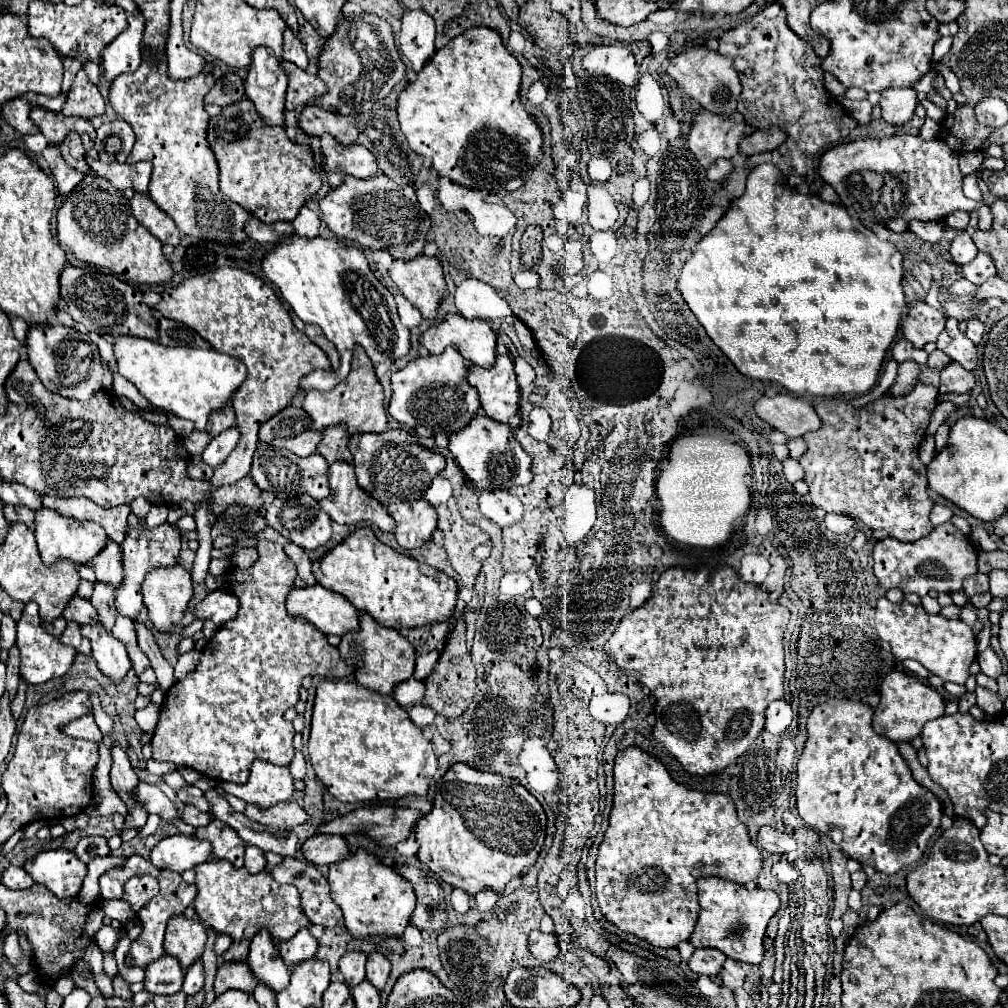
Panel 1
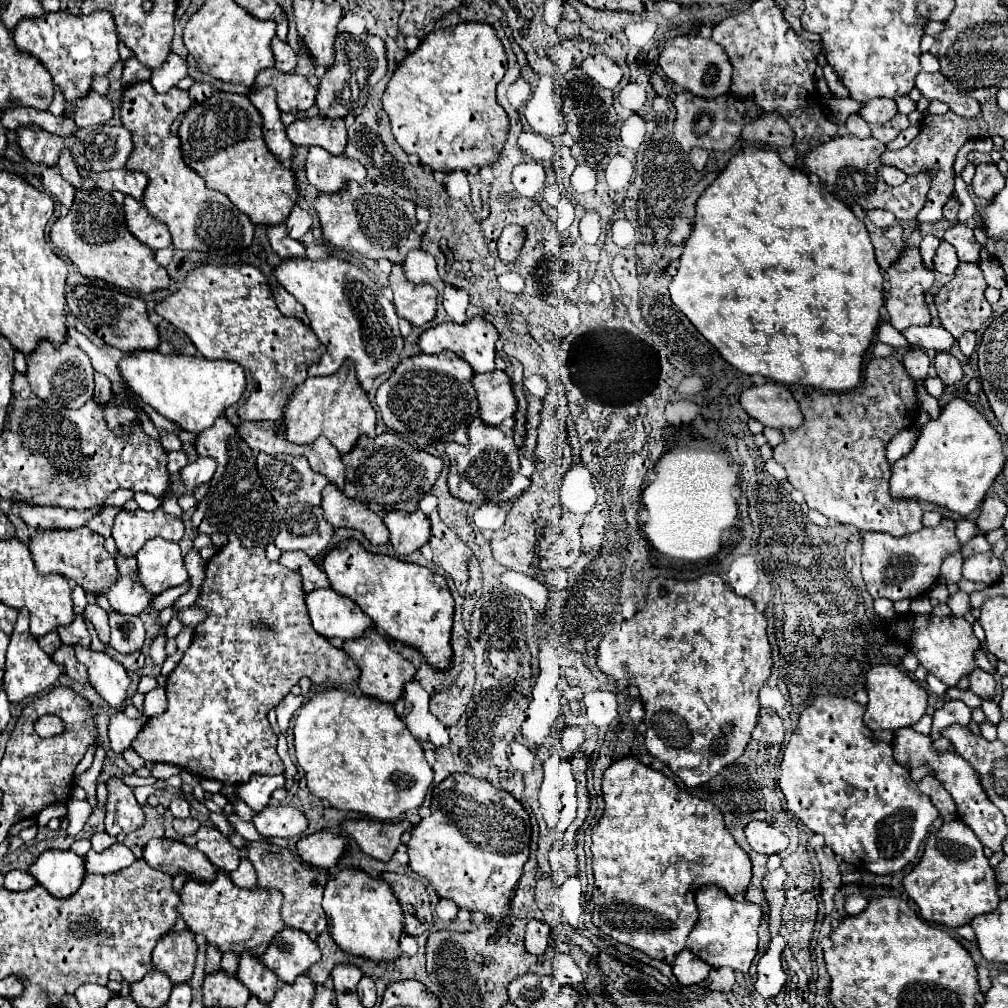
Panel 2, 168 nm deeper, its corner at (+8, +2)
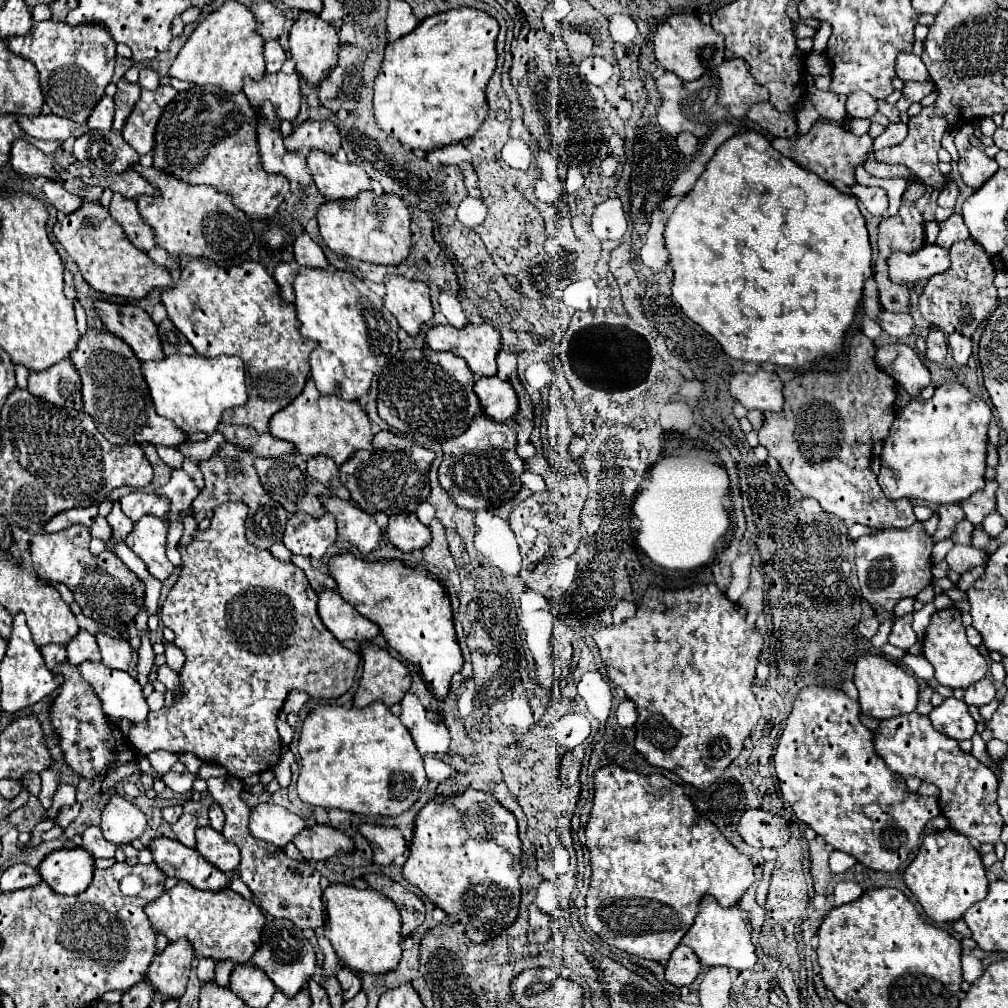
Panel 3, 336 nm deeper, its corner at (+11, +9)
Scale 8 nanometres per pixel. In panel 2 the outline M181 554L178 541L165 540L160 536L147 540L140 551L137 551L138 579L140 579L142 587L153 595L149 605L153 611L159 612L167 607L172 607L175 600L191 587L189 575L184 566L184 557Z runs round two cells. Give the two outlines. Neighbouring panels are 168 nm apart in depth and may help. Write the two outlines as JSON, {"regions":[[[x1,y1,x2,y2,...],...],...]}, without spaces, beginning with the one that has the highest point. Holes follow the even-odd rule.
{"regions":[[[160,536,147,540,137,551,138,579,150,595,156,596,189,581,181,554,178,541]],[[190,581,180,584,180,586,169,588,164,592,160,592,160,594,156,594,156,596,153,596,151,599,151,603,149,605,150,609,159,612,167,607,172,607,172,604,175,602,175,600,187,592,189,587,191,587]]]}

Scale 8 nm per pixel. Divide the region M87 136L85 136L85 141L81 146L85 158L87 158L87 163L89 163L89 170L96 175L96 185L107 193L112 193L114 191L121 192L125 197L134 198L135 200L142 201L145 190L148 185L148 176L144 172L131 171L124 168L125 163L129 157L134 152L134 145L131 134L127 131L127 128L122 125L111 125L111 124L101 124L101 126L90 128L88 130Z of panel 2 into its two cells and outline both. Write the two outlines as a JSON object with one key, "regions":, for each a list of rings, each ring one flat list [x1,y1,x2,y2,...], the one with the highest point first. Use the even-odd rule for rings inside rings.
{"regions":[[[122,125,90,128,81,146,92,173,121,169,134,152,131,134]],[[126,168,96,173,96,185,107,193,121,192,125,197,142,201,148,185,148,176,144,172,131,171]]]}

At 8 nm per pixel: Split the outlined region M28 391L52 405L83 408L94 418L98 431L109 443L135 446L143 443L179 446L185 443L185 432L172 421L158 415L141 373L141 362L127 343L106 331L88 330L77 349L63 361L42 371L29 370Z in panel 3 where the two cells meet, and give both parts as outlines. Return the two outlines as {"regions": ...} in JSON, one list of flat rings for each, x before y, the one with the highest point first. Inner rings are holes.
{"regions":[[[88,330,77,345,77,349,69,356,82,381,82,400,83,409,90,417,94,418,98,431,102,433,109,443,121,446,135,446,143,443,152,443,153,445,164,445,168,447,179,446,185,443,185,432,178,429,172,421,158,415,155,411,153,401,151,400,146,382,143,381,141,373,141,362,134,355,134,352,127,343,124,343,119,337,106,331]],[[69,356,42,371,29,370,26,388,52,405,77,410,83,408,82,381]]]}

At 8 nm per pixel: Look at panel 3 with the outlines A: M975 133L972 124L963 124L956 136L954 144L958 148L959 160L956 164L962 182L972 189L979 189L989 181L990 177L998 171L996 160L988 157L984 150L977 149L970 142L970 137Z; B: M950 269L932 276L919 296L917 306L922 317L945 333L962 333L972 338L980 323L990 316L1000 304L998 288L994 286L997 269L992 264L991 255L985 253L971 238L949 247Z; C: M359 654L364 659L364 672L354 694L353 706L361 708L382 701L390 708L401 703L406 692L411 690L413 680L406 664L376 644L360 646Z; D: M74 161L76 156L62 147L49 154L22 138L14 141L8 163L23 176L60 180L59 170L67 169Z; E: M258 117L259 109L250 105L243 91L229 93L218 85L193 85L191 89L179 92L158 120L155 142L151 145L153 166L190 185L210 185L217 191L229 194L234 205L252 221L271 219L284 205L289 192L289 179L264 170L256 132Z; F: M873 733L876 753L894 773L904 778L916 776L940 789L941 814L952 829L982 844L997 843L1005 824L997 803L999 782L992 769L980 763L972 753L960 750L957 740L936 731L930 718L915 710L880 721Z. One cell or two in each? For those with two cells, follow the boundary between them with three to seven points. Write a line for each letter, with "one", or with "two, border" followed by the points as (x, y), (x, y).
A: one
B: one
C: one
D: one
E: one
F: one

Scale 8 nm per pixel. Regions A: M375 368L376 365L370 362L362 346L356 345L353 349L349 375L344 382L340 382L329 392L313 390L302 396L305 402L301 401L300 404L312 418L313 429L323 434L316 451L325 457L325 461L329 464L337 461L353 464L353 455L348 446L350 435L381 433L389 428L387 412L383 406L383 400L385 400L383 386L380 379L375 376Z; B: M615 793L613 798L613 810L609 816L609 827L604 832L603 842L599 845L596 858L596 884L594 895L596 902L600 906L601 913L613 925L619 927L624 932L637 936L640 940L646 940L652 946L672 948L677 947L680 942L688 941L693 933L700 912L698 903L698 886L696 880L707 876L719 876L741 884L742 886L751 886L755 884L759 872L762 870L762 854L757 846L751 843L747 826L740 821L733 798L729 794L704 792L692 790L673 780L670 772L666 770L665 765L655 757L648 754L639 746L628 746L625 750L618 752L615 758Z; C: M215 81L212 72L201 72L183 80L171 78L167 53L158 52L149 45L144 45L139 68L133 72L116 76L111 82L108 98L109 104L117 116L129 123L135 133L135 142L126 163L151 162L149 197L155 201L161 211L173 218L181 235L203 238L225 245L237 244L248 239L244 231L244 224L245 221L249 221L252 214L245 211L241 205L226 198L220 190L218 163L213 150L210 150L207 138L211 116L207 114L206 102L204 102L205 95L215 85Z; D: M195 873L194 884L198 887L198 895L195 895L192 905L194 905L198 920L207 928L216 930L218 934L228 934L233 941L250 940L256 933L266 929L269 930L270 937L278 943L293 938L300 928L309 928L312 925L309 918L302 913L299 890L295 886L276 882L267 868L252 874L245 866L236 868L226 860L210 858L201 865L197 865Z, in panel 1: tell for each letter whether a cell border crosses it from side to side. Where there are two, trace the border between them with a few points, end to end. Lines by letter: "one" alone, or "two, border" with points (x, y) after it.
A: two, border (321, 431), (329, 425), (341, 423), (345, 426), (349, 435)
B: one
C: one
D: one

